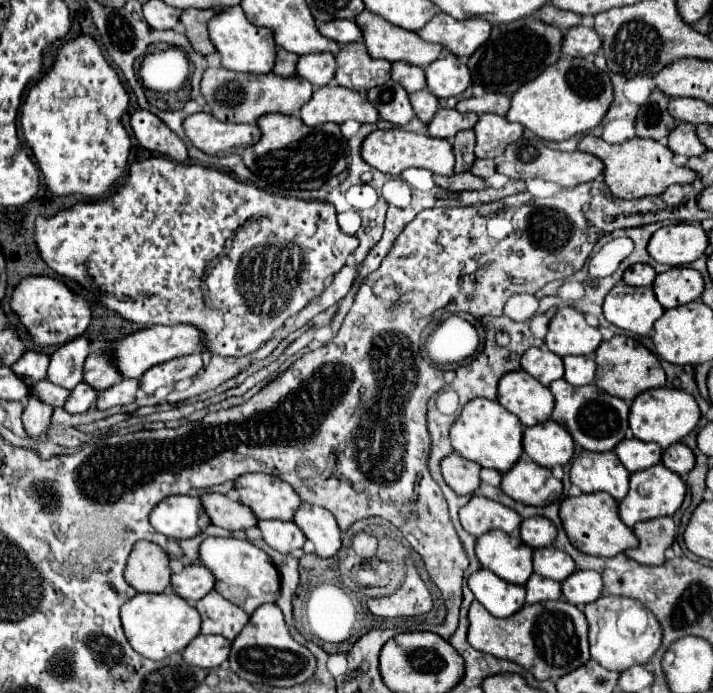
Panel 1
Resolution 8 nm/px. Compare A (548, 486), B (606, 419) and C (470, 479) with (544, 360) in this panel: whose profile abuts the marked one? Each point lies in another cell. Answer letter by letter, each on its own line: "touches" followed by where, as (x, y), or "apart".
A: apart
B: touches (555, 380)
C: apart

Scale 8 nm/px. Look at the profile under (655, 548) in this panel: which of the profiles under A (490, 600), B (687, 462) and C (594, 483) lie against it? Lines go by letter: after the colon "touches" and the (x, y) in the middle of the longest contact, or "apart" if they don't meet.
A: apart
B: apart
C: apart

